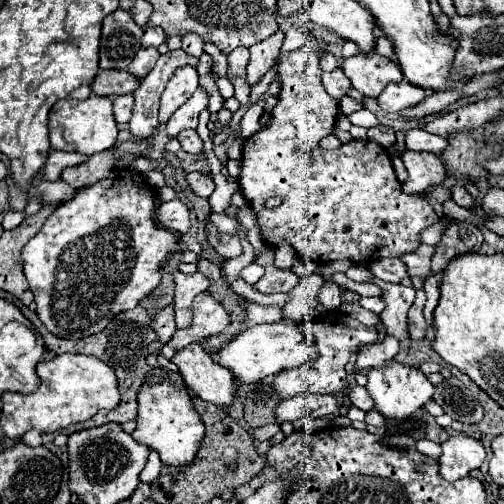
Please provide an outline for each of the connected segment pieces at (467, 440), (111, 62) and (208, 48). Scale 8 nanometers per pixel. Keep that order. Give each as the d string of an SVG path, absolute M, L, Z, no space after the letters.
M452 435L440 443L442 455L438 457L440 477L448 483L466 477L470 471L478 469L486 457L486 449L478 439L466 435Z
M116 9L104 19L102 25L102 39L100 39L100 69L126 69L136 55L136 51L142 47L140 39L144 35L144 29L138 27L128 11Z
M206 43L204 45L204 51L212 57L212 73L214 75L220 75L220 73L226 73L228 71L228 61L226 61L226 55L212 43Z

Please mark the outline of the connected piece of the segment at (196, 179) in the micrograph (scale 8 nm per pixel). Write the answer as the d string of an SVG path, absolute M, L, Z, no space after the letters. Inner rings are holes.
M201 172L187 174L188 187L198 195L198 197L210 197L214 191L214 181L212 176L204 175Z

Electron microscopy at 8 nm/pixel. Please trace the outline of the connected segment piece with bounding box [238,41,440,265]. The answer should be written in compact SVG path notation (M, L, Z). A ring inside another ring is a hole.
M314 41L312 47L302 47L282 57L278 67L282 91L278 93L278 103L270 113L270 123L248 137L242 147L242 167L238 175L240 191L258 215L264 241L272 247L276 247L280 241L288 241L288 245L302 259L314 265L324 265L336 259L370 263L384 257L414 253L422 243L420 233L440 217L424 197L406 195L400 189L390 155L384 151L384 147L374 141L350 141L334 151L324 151L318 147L318 141L332 133L338 115L336 101L326 93L320 81L322 69L318 67L318 59L322 49L324 45Z

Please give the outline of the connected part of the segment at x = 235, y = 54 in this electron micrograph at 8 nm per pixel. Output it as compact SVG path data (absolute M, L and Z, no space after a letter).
M244 47L236 49L228 55L228 59L230 59L230 73L242 73L242 75L246 73L246 65L250 61L248 49L244 49Z

